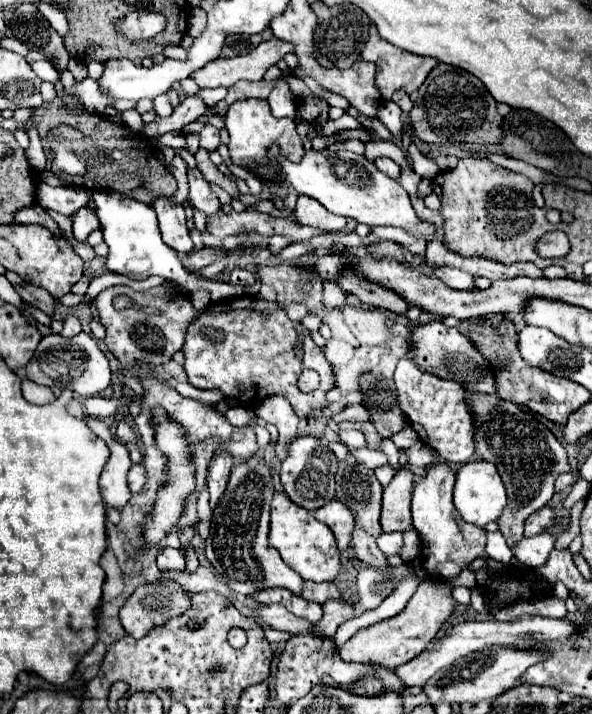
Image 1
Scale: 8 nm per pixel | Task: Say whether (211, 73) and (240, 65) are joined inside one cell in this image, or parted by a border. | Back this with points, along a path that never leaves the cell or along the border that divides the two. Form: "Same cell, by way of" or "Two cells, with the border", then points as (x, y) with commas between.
Same cell, by way of (227, 78)

